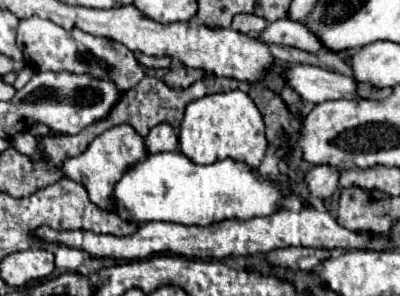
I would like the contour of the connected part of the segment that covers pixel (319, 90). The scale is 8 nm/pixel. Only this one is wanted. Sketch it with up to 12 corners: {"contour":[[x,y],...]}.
{"contour":[[295,64],[287,84],[307,102],[357,100],[351,76]]}

